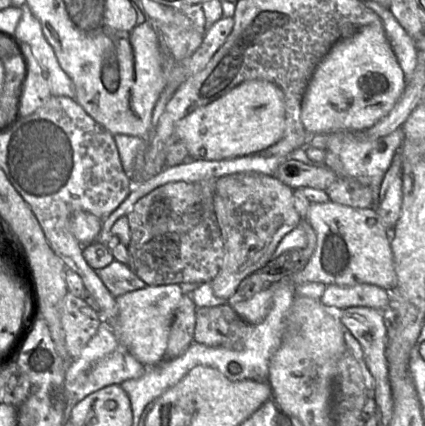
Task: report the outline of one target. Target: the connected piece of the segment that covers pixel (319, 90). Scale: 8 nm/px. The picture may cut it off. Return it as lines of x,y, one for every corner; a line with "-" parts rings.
381,20
337,41
316,66
305,89
301,122
308,133
365,131
387,115
406,86

